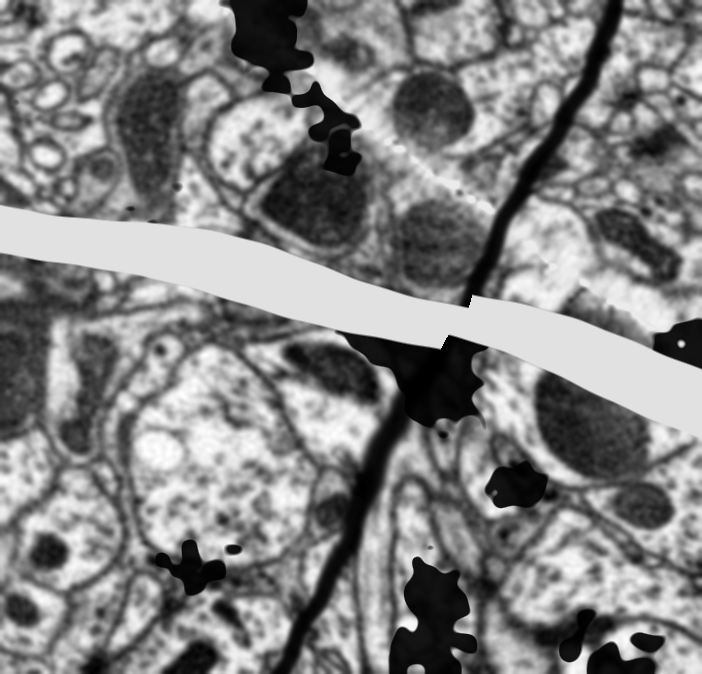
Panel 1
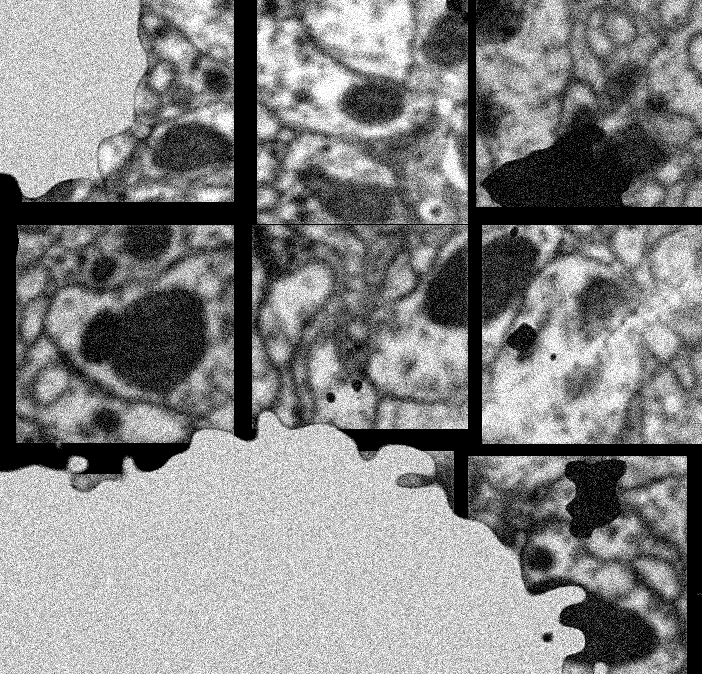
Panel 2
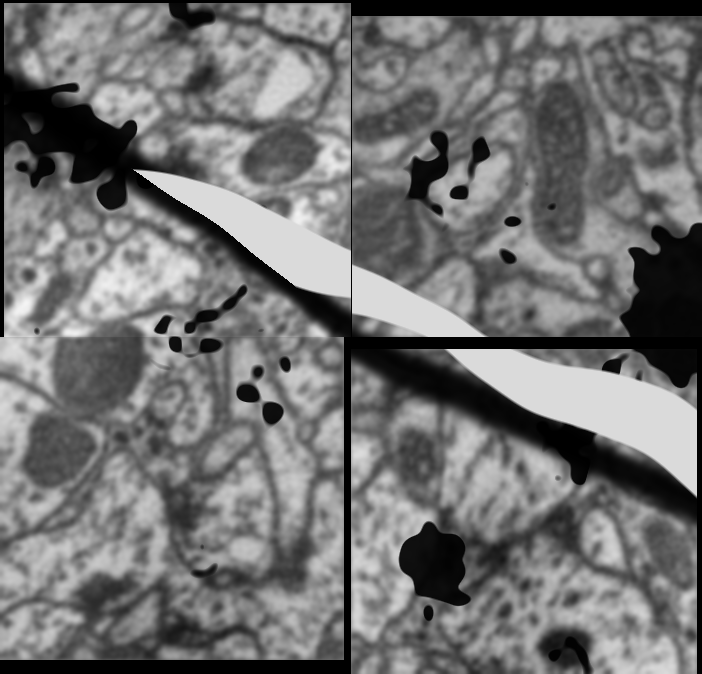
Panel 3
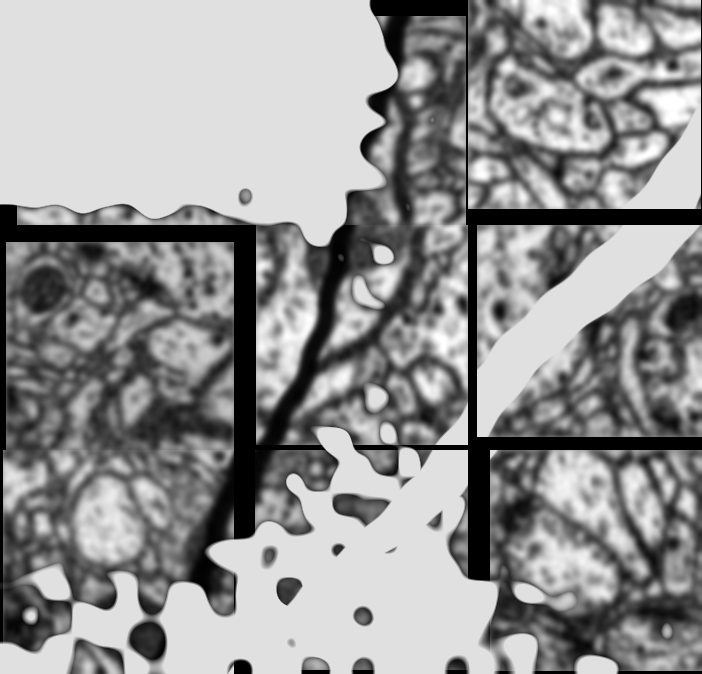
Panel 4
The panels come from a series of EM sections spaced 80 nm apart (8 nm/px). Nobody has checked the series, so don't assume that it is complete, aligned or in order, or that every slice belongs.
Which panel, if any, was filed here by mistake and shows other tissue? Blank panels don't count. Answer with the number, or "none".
4

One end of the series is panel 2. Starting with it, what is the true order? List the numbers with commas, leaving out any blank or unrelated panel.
2, 1, 3

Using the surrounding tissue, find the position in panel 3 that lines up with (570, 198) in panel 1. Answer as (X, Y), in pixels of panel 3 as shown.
(111, 241)

